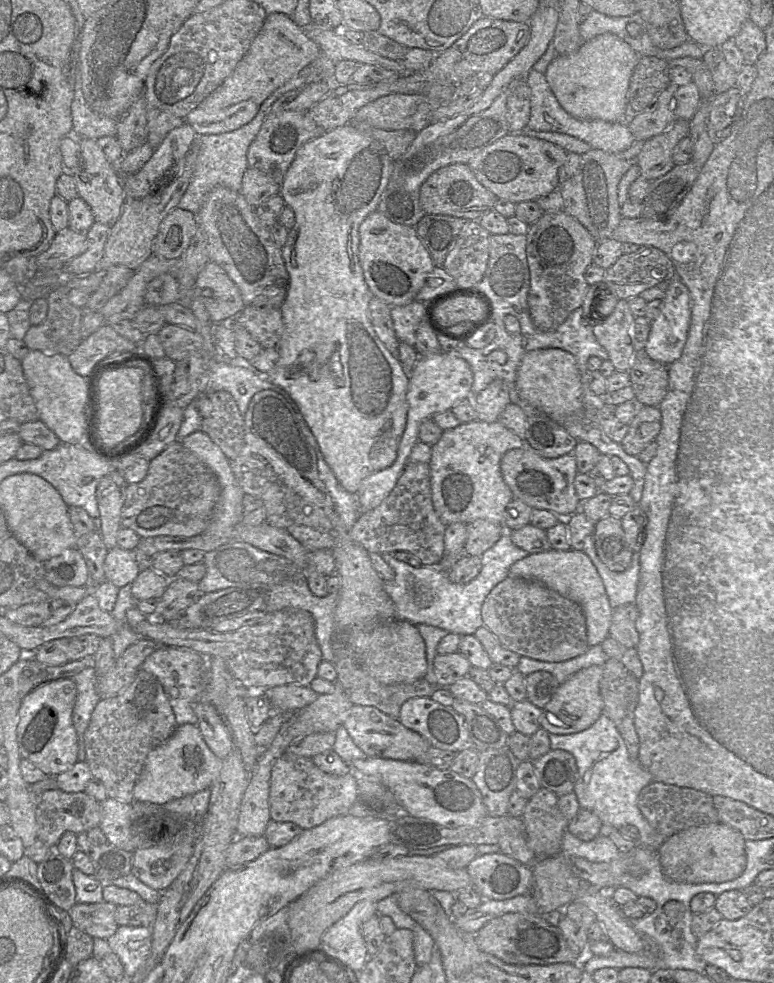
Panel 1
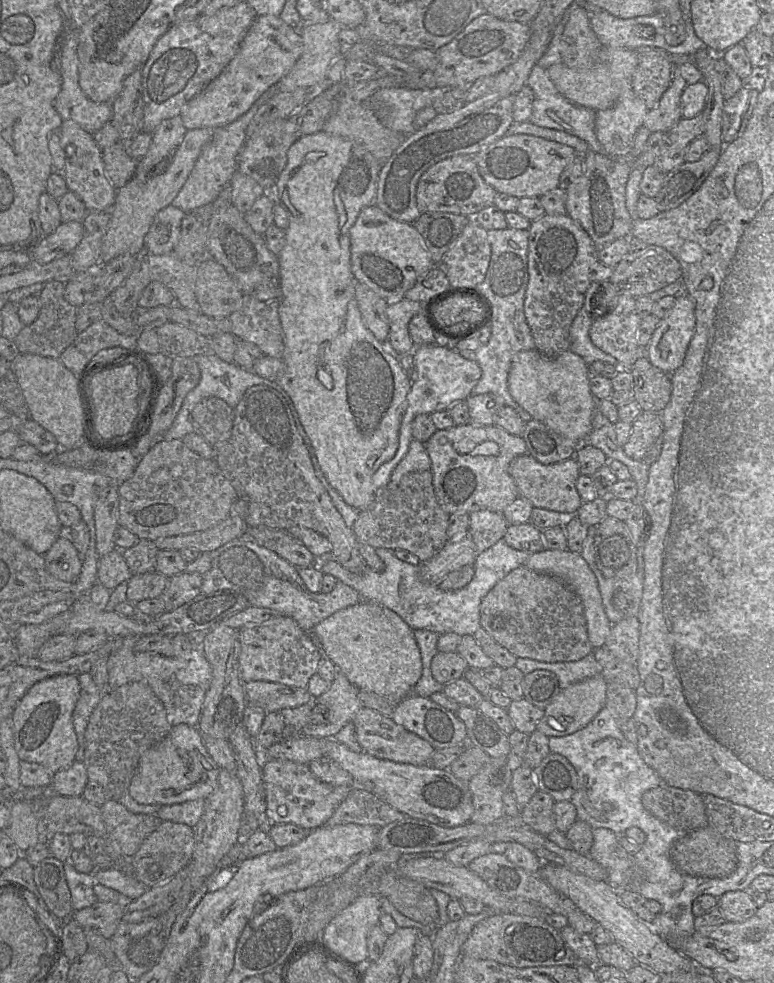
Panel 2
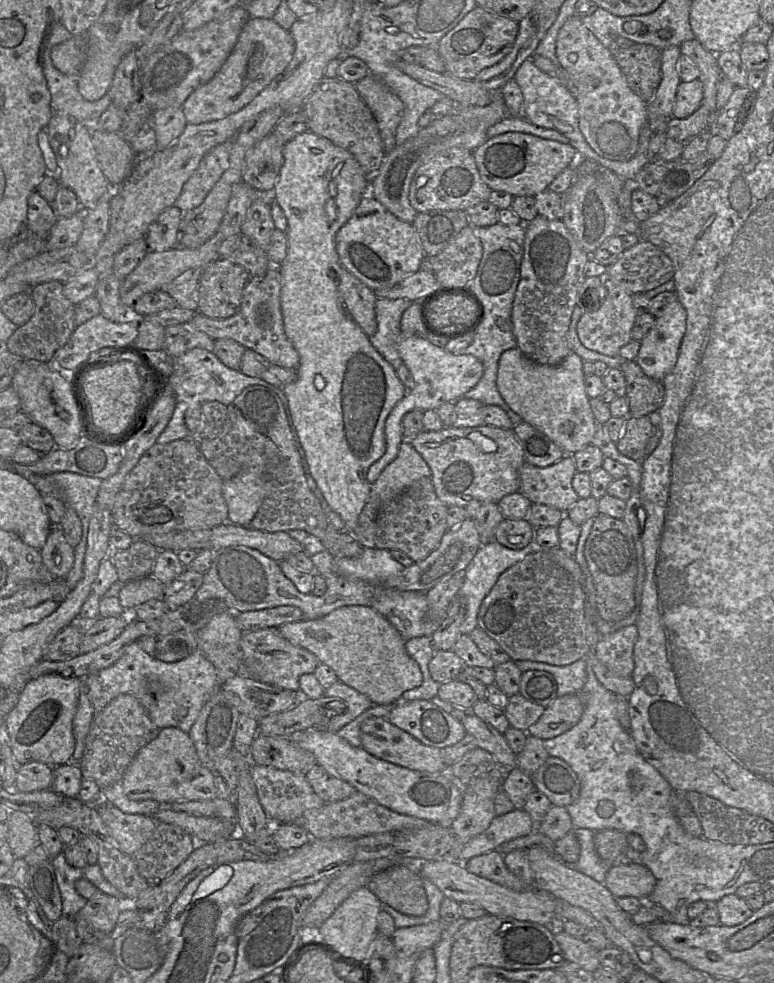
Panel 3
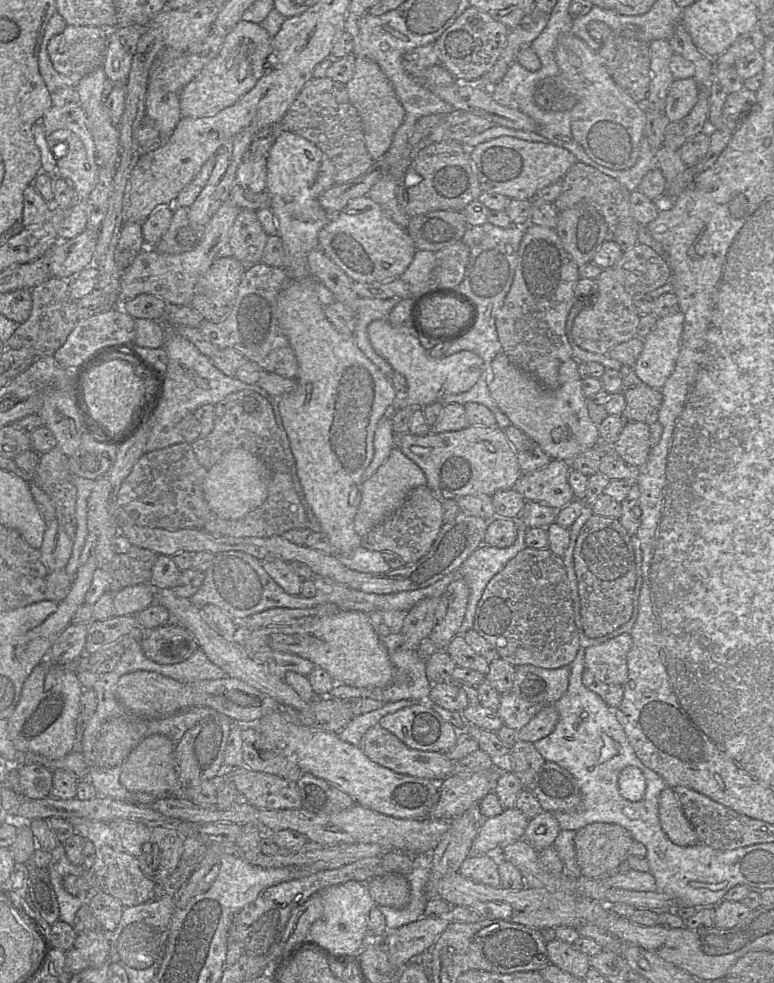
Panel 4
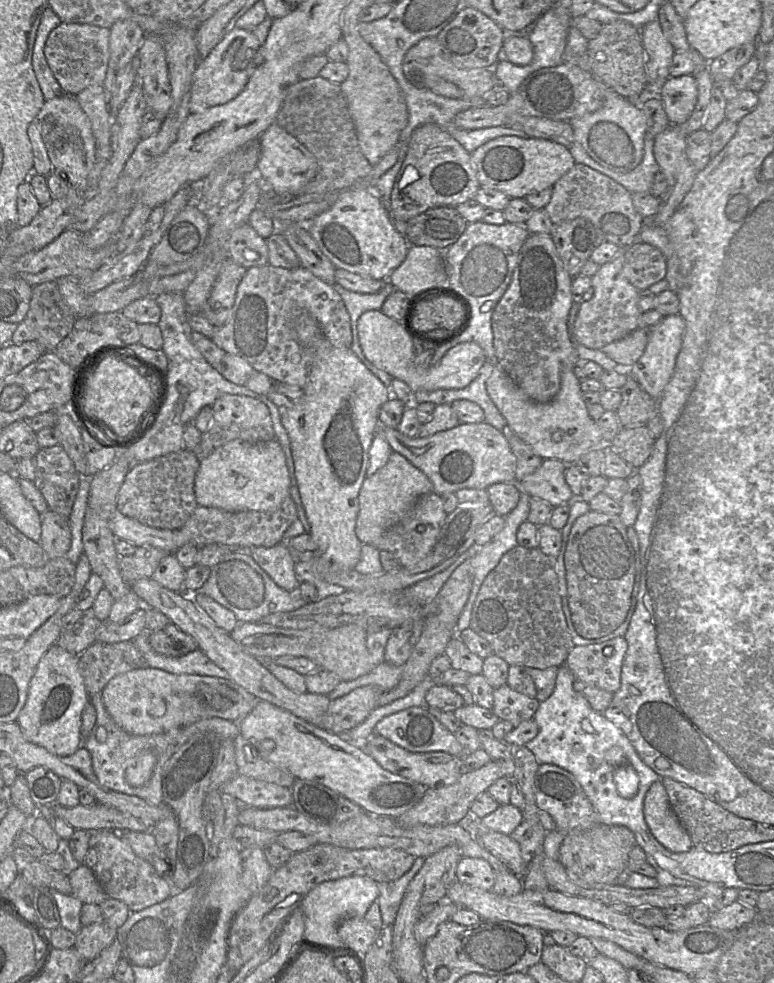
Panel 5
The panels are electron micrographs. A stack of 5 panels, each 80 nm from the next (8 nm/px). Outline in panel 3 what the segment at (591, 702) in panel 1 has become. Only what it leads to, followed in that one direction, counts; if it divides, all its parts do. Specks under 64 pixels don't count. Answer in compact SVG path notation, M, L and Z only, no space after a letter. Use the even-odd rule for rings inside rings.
M580 693L560 696L544 707L538 721L529 727L527 734L542 740L556 737L574 727L583 711Z

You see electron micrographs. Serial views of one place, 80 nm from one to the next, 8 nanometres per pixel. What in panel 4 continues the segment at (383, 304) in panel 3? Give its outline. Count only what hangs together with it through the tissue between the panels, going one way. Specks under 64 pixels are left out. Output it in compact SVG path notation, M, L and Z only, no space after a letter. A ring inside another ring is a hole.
M359 297L358 309L355 312L355 339L359 349L390 379L394 375L394 369L373 349L367 328L374 320L388 319L391 310L399 300L399 298L371 299Z

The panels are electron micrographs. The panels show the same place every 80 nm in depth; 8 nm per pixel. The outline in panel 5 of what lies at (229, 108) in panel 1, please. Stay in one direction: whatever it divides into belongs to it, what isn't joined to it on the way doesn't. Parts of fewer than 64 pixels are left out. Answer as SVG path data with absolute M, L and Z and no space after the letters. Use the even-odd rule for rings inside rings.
M234 28L201 58L193 74L189 112L225 104L234 99L246 86L255 68L255 55L261 44L252 30Z

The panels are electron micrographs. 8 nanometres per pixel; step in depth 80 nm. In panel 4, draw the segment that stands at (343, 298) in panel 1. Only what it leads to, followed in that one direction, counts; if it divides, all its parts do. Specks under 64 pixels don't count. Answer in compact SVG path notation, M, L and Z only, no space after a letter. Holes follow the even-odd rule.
M283 130L276 138L273 145L271 146L270 151L268 152L266 169L267 169L266 191L271 196L270 209L276 218L277 235L280 237L282 241L283 248L287 256L287 265L285 267L277 267L277 268L286 269L290 278L290 282L280 292L277 298L277 319L278 319L278 324L280 329L289 340L289 343L295 353L299 365L299 372L296 378L297 388L294 391L284 394L283 396L278 398L280 413L283 420L283 425L285 426L285 429L290 439L292 451L296 459L298 476L305 493L306 503L311 508L312 512L318 519L321 526L321 531L329 537L332 545L335 546L336 549L338 550L338 554L348 555L361 546L361 537L357 534L355 530L354 519L362 499L362 487L363 487L363 483L365 482L362 480L362 476L365 470L372 462L374 457L374 436L379 422L383 419L383 417L387 414L387 412L391 412L391 416L392 416L393 412L395 411L393 406L397 401L397 391L395 390L391 379L388 378L386 375L384 375L379 370L379 368L369 358L367 358L366 355L359 349L355 337L341 334L328 320L328 318L326 317L323 311L323 307L318 299L315 290L315 281L317 280L310 276L310 270L307 265L307 255L310 251L319 247L318 234L320 230L332 218L332 215L328 214L320 206L319 197L326 190L328 190L329 188L335 185L334 165L327 158L327 156L320 149L318 149L314 144L294 134L293 132L290 132L288 130Z

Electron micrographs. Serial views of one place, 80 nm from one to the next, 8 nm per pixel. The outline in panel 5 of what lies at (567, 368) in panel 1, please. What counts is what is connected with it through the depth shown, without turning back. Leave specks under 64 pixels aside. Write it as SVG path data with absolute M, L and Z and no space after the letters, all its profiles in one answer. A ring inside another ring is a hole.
M494 364L494 369L486 381L487 392L507 422L507 426L533 451L543 459L558 459L567 465L575 464L584 454L593 448L604 445L602 433L588 414L587 406L582 398L581 380L574 370L562 374L561 387L553 400L538 403L529 399L515 384L503 368ZM552 433L563 433L560 442L552 440Z

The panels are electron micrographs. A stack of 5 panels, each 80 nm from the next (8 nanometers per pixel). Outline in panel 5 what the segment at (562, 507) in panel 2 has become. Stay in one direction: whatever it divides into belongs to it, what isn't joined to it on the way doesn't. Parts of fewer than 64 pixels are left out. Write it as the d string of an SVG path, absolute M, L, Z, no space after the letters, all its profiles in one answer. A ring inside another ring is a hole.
M543 459L540 467L518 485L532 498L544 500L553 507L570 505L576 497L565 480L567 466L558 459Z

